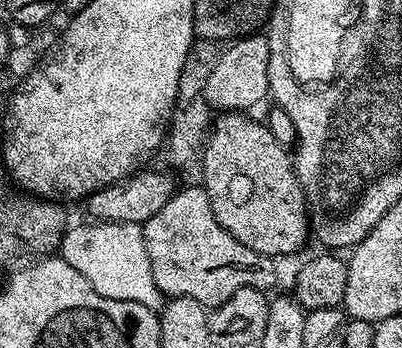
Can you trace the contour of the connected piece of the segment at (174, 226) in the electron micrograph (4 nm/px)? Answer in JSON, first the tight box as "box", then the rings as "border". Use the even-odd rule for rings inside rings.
{"box":[142,186,276,307],"border":[[[203,186],[177,190],[142,226],[146,257],[150,257],[150,269],[154,269],[154,285],[165,297],[190,297],[203,307],[220,307],[238,289],[253,287],[268,293],[276,283],[275,262],[269,256],[254,253],[254,249],[246,249],[242,241],[230,237],[218,225]]]}

